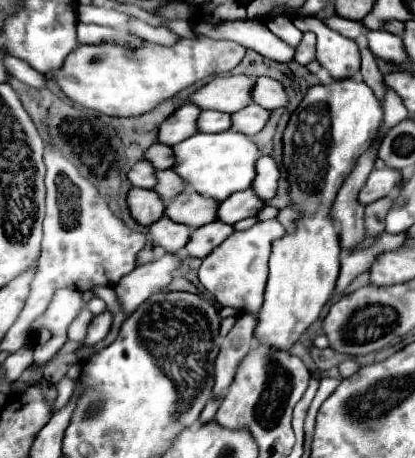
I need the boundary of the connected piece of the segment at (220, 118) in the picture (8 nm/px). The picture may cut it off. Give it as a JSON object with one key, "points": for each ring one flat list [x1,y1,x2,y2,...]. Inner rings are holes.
{"points":[[204,110,198,118,198,130,200,132,224,132,232,128,232,118,226,112,216,110]]}

